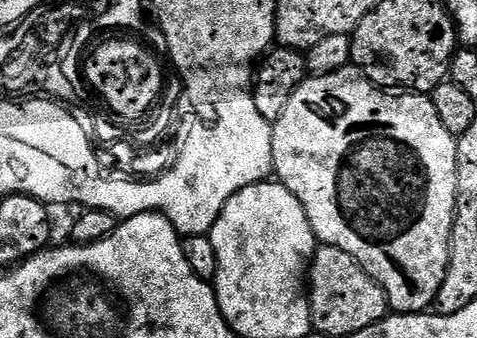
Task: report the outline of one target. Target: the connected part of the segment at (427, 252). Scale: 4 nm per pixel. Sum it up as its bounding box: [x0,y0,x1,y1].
[271,65,457,315]

